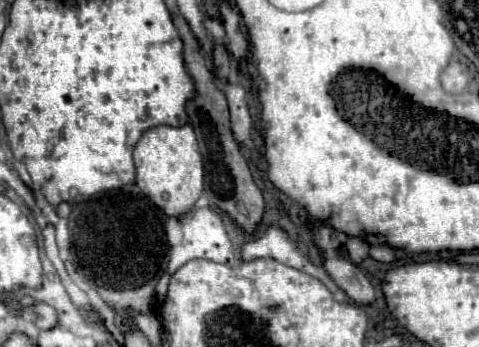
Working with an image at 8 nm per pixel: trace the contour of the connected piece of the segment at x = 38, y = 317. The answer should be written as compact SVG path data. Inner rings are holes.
M35 302L31 310L35 312L35 324L39 330L51 330L57 326L57 312L49 304Z

